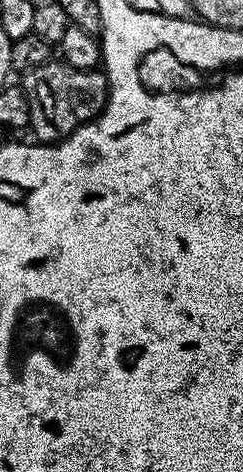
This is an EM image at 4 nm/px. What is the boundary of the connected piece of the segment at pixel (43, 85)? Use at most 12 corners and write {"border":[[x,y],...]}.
{"border":[[62,61],[26,72],[29,131],[58,143],[94,121],[107,76]]}

